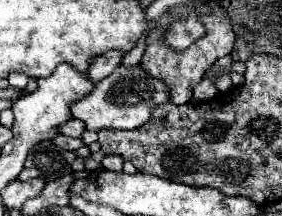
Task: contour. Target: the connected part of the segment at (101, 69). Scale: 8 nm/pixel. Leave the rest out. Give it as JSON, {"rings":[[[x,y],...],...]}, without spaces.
{"rings":[[[108,51],[108,53],[100,55],[100,57],[92,63],[92,67],[90,67],[90,71],[88,71],[88,79],[90,79],[92,83],[102,81],[104,77],[108,77],[108,75],[118,67],[120,59],[122,59],[122,53],[118,53],[118,51]]]}

